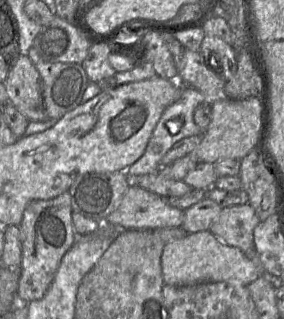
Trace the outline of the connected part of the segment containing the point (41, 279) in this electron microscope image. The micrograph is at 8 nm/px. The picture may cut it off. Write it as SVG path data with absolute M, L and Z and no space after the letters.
M68 191L49 200L31 202L20 223L22 261L18 268L17 302L27 303L44 297L49 289L64 254L76 241L72 223L71 195Z

